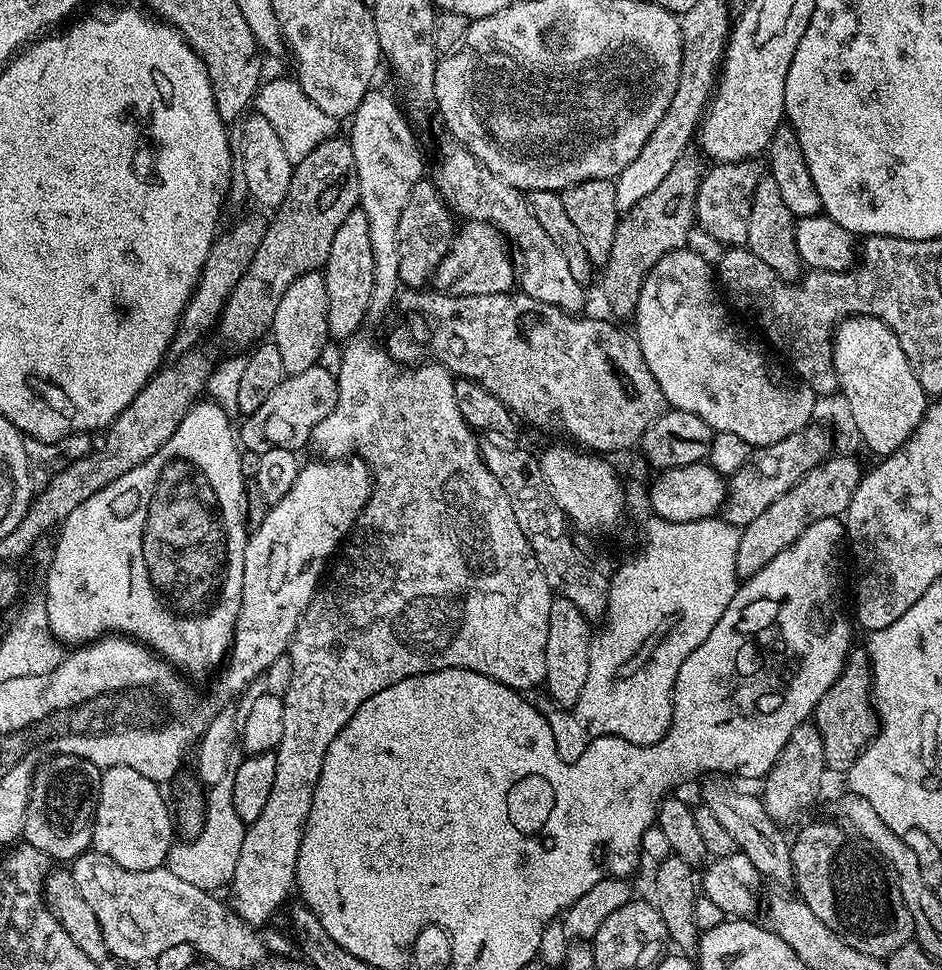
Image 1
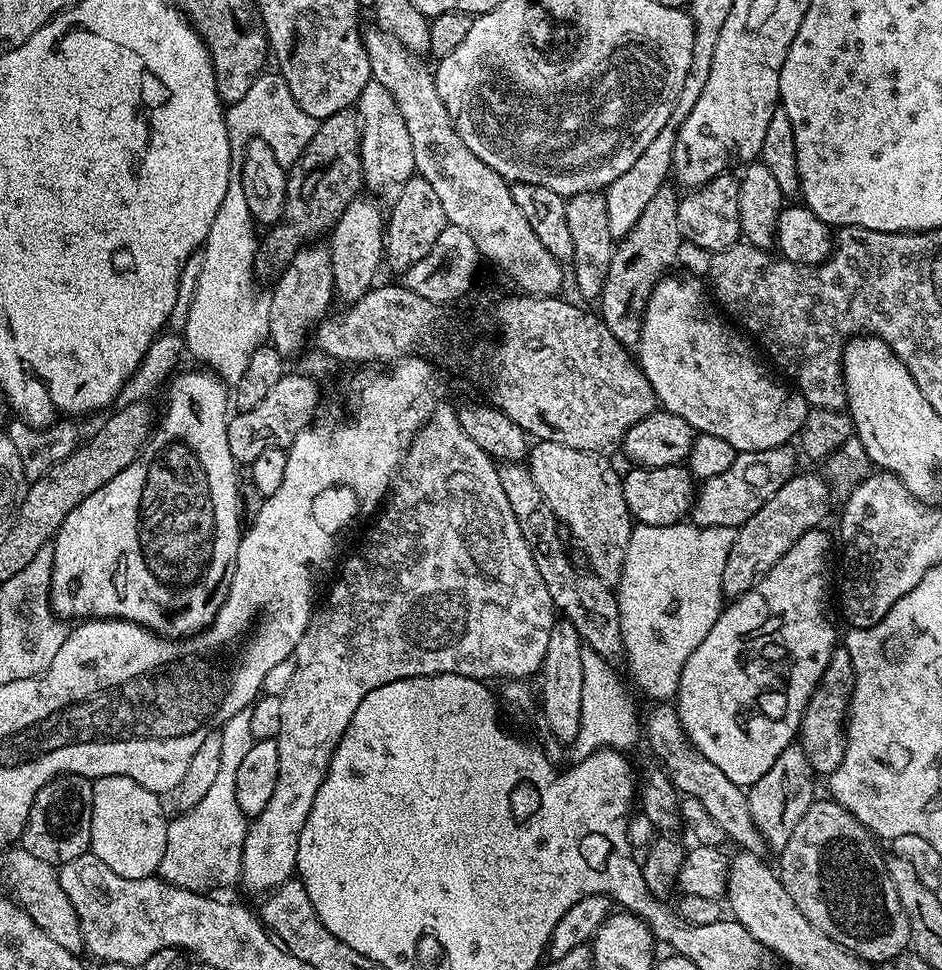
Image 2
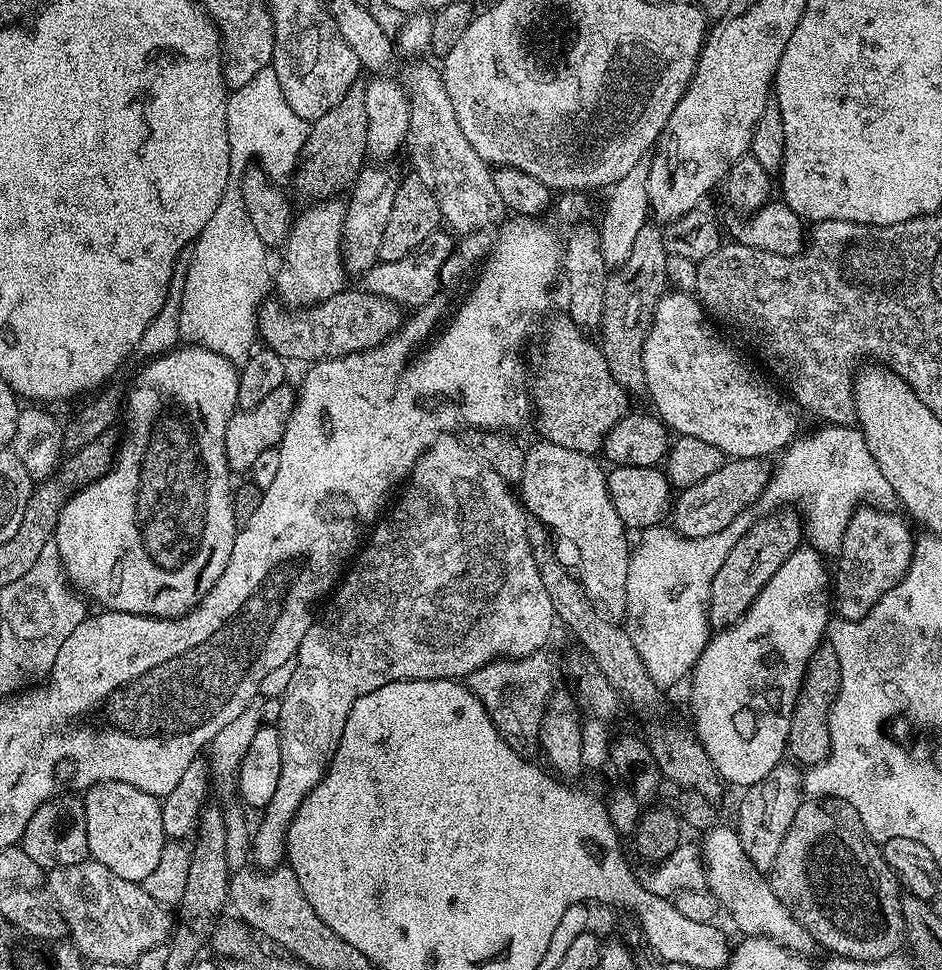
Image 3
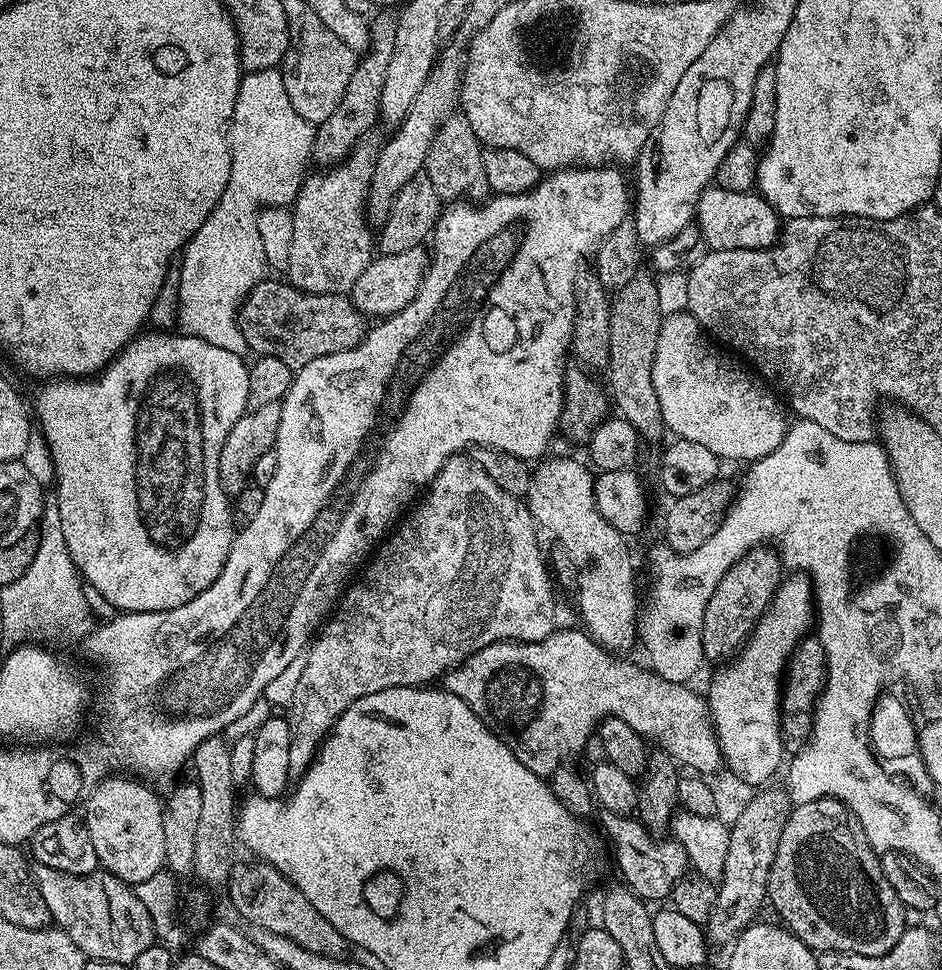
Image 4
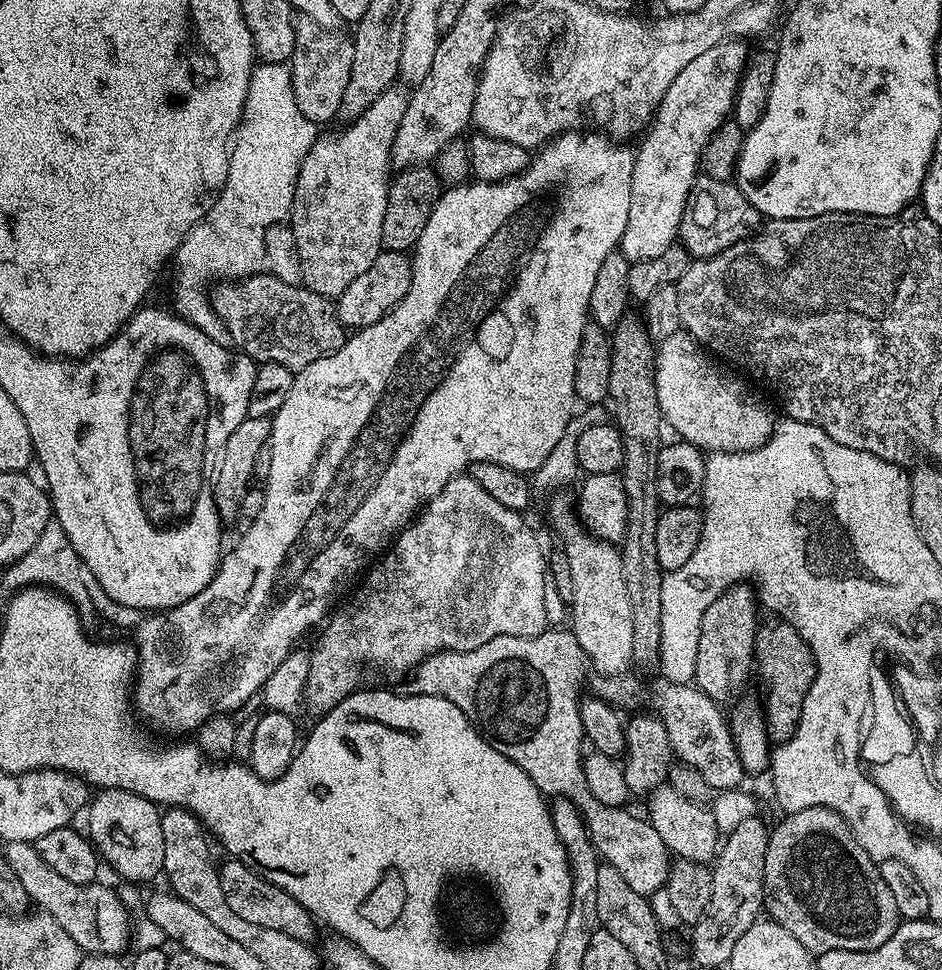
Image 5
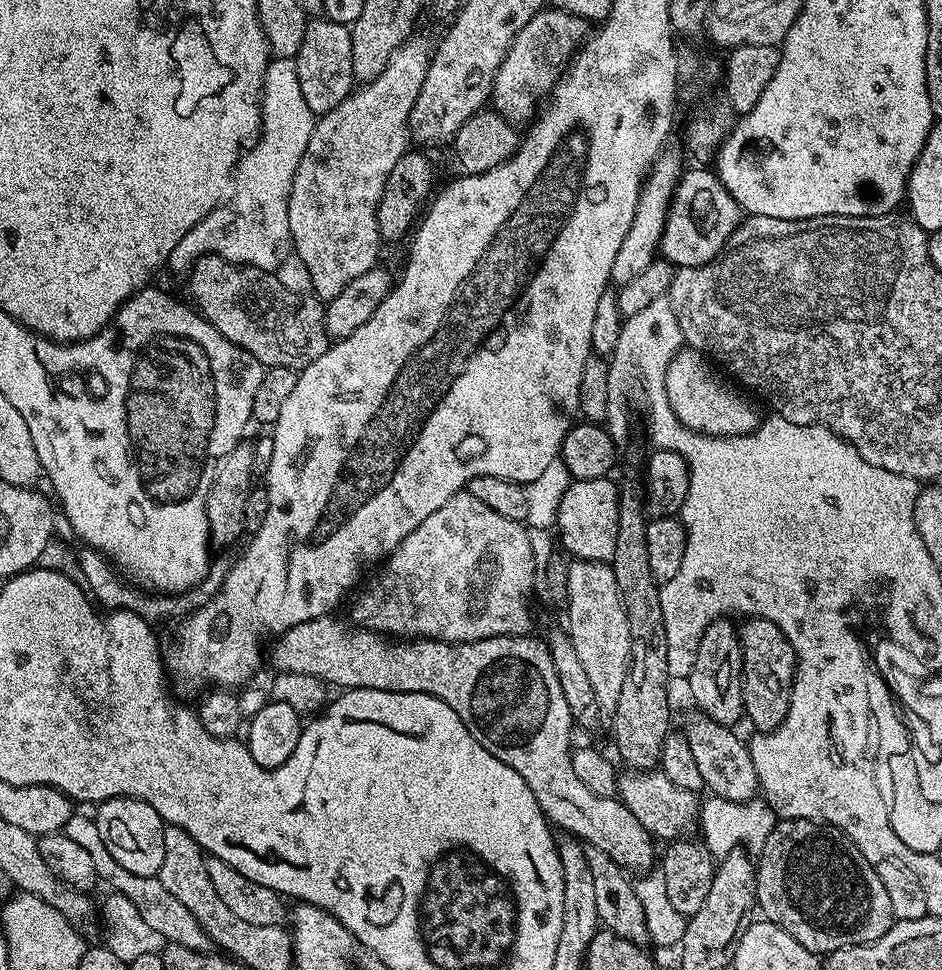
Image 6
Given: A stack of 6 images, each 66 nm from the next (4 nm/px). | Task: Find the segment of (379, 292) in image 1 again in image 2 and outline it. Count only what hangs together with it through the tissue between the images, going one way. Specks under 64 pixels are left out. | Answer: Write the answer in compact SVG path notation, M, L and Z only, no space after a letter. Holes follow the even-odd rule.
M374 79L369 80L362 90L354 108L360 121L360 161L364 171L364 184L372 187L377 192L377 197L385 196L385 201L391 202L416 170L414 146L410 146L410 133L406 130L406 122L402 122L402 114L390 90Z

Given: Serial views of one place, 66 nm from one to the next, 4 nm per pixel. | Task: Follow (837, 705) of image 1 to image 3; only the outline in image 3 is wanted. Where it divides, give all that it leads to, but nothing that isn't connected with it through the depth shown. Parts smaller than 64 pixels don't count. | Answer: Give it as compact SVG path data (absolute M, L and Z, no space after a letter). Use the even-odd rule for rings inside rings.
M825 642L812 653L796 705L790 718L787 755L804 766L820 764L828 756L830 736L828 715L840 689L840 667L831 643ZM793 756L793 757L792 757ZM801 760L801 761L800 761ZM804 763L804 764L803 764Z

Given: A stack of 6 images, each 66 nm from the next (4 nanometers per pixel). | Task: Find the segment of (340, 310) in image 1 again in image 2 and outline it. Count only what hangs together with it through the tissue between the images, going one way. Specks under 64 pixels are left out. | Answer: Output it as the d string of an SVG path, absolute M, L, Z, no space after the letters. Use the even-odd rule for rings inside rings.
M367 195L355 196L342 210L342 218L338 218L330 229L332 244L332 273L334 274L335 295L351 302L362 298L377 283L376 271L384 260L384 238L386 235L386 218L375 199L367 200Z

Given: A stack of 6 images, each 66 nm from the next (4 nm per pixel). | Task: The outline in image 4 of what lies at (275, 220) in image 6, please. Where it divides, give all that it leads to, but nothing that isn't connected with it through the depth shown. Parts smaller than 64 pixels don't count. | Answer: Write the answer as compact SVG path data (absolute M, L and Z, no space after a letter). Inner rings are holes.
M279 67L244 72L241 75L232 124L228 128L228 143L232 150L228 188L222 190L222 198L218 198L206 222L202 222L200 229L188 239L179 257L180 281L176 284L176 316L180 319L179 331L183 335L197 336L210 342L210 346L220 346L222 350L239 356L244 356L249 351L246 338L240 331L212 332L212 308L239 309L255 284L269 275L270 265L266 250L262 250L262 238L258 238L256 217L261 208L288 206L295 201L309 171L308 164L312 160L312 143L315 137L316 128L313 124L306 122L306 118L302 118L302 114L298 114L298 110L290 106L290 94L286 94L284 73Z

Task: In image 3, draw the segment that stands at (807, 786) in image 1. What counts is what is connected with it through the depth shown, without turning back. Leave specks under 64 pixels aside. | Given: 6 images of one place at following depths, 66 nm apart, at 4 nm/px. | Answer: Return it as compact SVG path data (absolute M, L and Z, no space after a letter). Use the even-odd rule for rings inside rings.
M781 762L774 766L774 770L770 770L770 774L766 774L766 778L762 778L762 782L747 785L743 792L734 829L740 836L750 862L758 871L768 874L774 866L774 858L778 858L782 838L786 838L786 830L790 830L790 822L794 822L794 814L798 814L798 806L806 799L804 778L795 763Z

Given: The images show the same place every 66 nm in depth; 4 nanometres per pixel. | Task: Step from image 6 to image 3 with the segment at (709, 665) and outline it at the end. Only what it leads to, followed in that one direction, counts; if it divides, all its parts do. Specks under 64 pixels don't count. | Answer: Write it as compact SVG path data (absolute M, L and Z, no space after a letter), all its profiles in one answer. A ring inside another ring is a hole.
M772 510L764 514L761 520L753 519L748 525L746 534L742 534L742 538L738 538L738 542L734 542L730 554L726 554L722 566L718 566L718 574L714 574L714 582L710 586L710 594L706 601L707 623L711 627L713 624L713 629L716 630L737 624L744 617L744 611L754 602L754 598L758 598L762 586L766 586L766 582L770 582L770 578L774 578L778 566L782 566L782 562L786 562L786 558L790 558L790 554L794 554L794 550L801 547L801 544L802 520L795 511Z

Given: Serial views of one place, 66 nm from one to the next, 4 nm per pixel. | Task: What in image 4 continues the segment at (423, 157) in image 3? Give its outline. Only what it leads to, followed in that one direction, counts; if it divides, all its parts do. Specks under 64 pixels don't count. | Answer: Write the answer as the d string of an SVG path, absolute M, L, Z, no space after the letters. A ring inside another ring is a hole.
M452 114L436 132L434 142L424 159L423 175L430 178L434 190L438 190L444 202L480 202L489 195L486 172L482 170L482 145L463 115Z

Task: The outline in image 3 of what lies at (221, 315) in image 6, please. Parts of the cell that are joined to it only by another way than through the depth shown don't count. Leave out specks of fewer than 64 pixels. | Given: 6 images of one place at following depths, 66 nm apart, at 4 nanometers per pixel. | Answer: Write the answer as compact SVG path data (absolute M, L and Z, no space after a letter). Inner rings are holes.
M345 290L326 298L321 304L295 310L285 306L279 299L269 298L261 304L256 314L259 339L285 362L333 360L378 346L387 336L400 330L401 305L376 296L373 292L359 291Z

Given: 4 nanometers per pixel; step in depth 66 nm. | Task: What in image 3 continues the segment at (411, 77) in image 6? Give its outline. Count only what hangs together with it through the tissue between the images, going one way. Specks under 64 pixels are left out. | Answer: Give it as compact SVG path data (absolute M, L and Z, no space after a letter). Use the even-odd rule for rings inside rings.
M320 198L304 213L299 213L283 245L284 261L274 272L274 292L287 307L309 308L326 298L345 291L346 273L340 258L342 230L344 229L345 201L340 198ZM277 292L277 293L276 293Z

